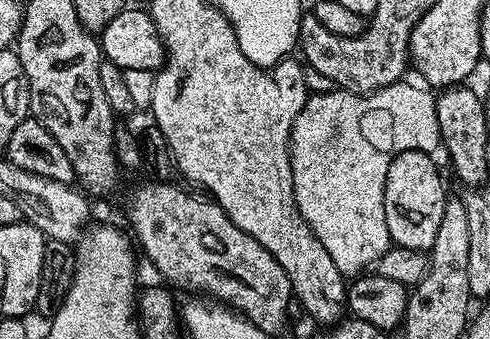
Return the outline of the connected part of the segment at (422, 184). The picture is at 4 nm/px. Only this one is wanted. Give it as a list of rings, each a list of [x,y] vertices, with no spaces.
[[[407,151],[397,155],[389,163],[389,171],[385,175],[385,223],[389,223],[389,235],[400,249],[427,251],[430,250],[433,239],[437,239],[437,227],[441,227],[441,215],[445,215],[449,193],[448,190],[443,190],[443,177],[435,166],[435,159],[430,153]]]

